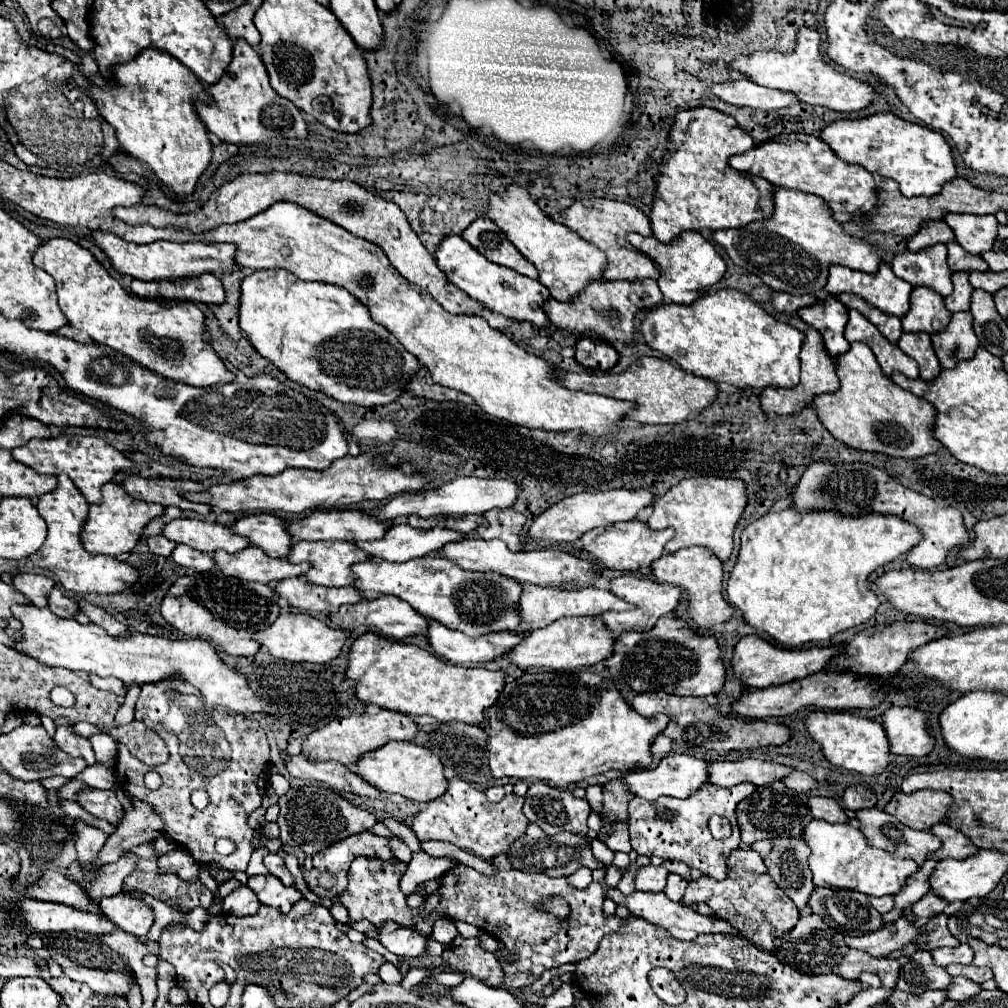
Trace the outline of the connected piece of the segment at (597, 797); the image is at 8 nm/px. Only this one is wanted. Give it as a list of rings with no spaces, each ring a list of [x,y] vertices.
[[[592,785],[586,789],[586,801],[590,803],[592,811],[596,811],[602,817],[602,809],[604,809],[604,799],[602,799],[602,787]]]

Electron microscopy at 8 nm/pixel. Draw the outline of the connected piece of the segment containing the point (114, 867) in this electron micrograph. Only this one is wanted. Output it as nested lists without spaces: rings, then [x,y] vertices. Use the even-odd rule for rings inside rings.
[[[128,853],[126,857],[120,857],[116,863],[104,865],[100,869],[100,875],[96,875],[96,883],[88,883],[88,887],[84,887],[88,891],[88,895],[92,895],[92,899],[96,899],[96,903],[100,903],[100,899],[106,895],[116,895],[122,891],[122,879],[136,867],[138,857],[134,853]]]

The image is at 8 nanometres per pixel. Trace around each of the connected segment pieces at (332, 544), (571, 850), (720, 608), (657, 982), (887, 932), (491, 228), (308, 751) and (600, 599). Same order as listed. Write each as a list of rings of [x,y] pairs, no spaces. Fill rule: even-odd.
[[[298,541],[294,543],[288,559],[290,563],[306,561],[312,565],[312,569],[306,573],[306,579],[310,583],[324,587],[348,587],[352,585],[352,565],[360,561],[368,561],[372,557],[348,541]]]
[[[530,823],[526,835],[516,839],[512,849],[508,851],[508,859],[514,865],[514,869],[520,869],[524,873],[544,873],[548,877],[568,877],[580,867],[588,867],[592,871],[606,869],[606,865],[592,855],[588,837],[580,837],[574,833],[558,833],[554,837],[548,837],[536,823]]]
[[[688,547],[670,555],[662,555],[656,563],[652,563],[652,573],[660,583],[678,585],[688,593],[688,615],[694,625],[714,627],[732,617],[734,607],[722,597],[722,561],[706,547]]]
[[[652,969],[650,975],[650,985],[654,989],[654,993],[668,1005],[680,1005],[686,999],[686,993],[682,985],[678,983],[676,975],[672,975],[672,971],[668,969]]]
[[[898,919],[896,923],[886,925],[884,929],[878,929],[868,935],[860,937],[846,937],[846,945],[850,949],[866,951],[874,957],[884,957],[896,949],[902,949],[908,943],[914,943],[920,933],[920,927],[914,923],[908,923],[906,919]]]
[[[478,217],[474,223],[468,225],[468,229],[464,229],[462,237],[488,261],[514,269],[516,273],[530,279],[538,279],[536,267],[524,259],[524,255],[506,239],[506,235],[492,221]]]
[[[382,711],[378,715],[352,715],[344,719],[334,719],[332,723],[320,727],[318,731],[310,733],[302,743],[302,755],[310,761],[338,761],[346,767],[354,765],[364,753],[376,751],[378,747],[386,745],[388,741],[412,741],[418,727],[410,721],[404,713],[396,711]]]
[[[524,583],[524,591],[522,591],[518,609],[522,613],[522,625],[518,627],[518,633],[526,633],[532,629],[546,627],[552,621],[562,619],[562,617],[586,617],[586,615],[602,615],[606,611],[626,611],[626,609],[632,609],[632,605],[626,603],[624,599],[612,595],[610,591],[596,589],[596,587],[586,587],[580,591],[562,591],[556,587],[536,587],[536,585]]]

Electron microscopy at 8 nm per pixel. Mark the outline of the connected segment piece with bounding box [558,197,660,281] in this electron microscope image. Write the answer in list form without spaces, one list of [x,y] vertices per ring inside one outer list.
[[[584,197],[584,199],[572,203],[568,209],[564,209],[560,213],[558,221],[606,253],[608,265],[602,273],[604,279],[608,279],[608,281],[614,281],[614,279],[634,281],[634,279],[646,279],[646,277],[650,277],[650,279],[660,277],[658,265],[650,257],[646,257],[644,253],[636,251],[626,241],[626,233],[630,233],[630,231],[638,231],[640,235],[652,235],[648,217],[640,209],[636,209],[634,205],[614,201],[614,199],[588,199],[588,197]]]

